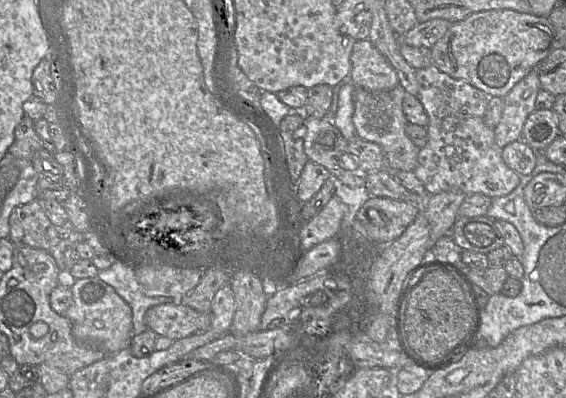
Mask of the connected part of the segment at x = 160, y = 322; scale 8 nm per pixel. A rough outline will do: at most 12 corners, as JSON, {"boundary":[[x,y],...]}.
{"boundary":[[182,303],[149,308],[145,323],[175,341],[210,329],[211,312]]}

